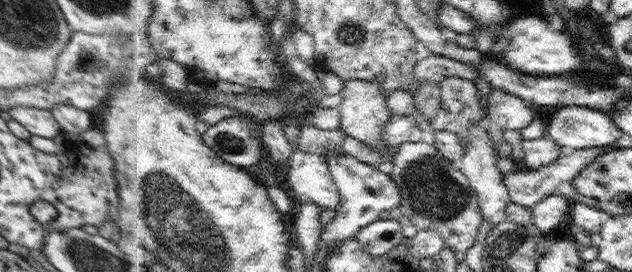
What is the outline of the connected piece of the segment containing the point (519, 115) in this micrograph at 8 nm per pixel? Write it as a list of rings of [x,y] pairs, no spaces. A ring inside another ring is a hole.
[[[500,88],[491,91],[489,115],[491,121],[487,126],[492,134],[495,148],[498,150],[507,143],[506,131],[526,129],[538,116],[533,104],[519,95],[508,93]]]

